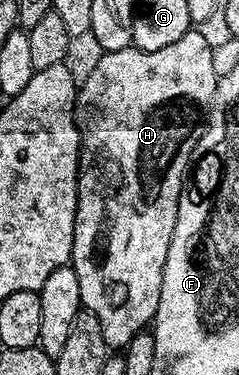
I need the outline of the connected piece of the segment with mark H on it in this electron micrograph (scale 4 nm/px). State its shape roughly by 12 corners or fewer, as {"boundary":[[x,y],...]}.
{"boundary":[[199,29],[79,84],[70,266],[108,349],[155,320],[218,77]]}

